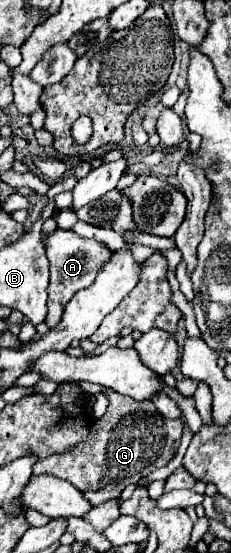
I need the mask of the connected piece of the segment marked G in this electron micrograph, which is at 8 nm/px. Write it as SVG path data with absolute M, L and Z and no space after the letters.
M103 390L103 394L107 396L109 406L107 406L107 412L91 424L89 438L83 440L81 444L69 448L69 452L53 454L49 458L39 460L33 466L33 474L53 474L61 480L69 480L91 502L91 506L99 506L99 504L107 502L109 498L117 498L123 492L125 486L137 484L141 478L149 476L151 466L157 466L157 468L165 466L173 458L173 454L179 446L179 440L181 440L181 432L183 432L183 422L181 420L169 420L165 416L151 414L151 410L157 410L157 408L149 400L137 402L129 396L121 396L113 390Z

